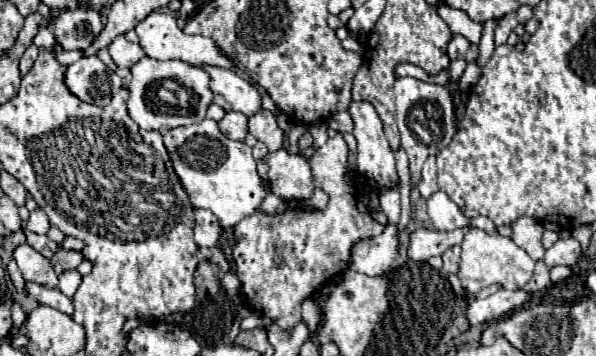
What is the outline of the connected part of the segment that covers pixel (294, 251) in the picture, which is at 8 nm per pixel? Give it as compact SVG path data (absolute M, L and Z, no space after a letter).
M341 133L331 137L321 149L315 151L309 165L313 171L313 183L315 187L323 189L329 195L327 207L321 209L287 209L279 215L267 215L261 211L255 211L253 215L245 217L241 223L235 225L235 247L233 247L233 261L235 261L235 273L241 279L241 293L247 297L247 303L271 317L279 327L293 329L301 321L301 301L305 297L311 297L321 283L327 283L331 277L341 275L349 265L349 253L351 247L367 237L375 237L383 233L383 225L377 223L365 205L365 189L359 183L359 179L349 171L349 147L343 141Z

